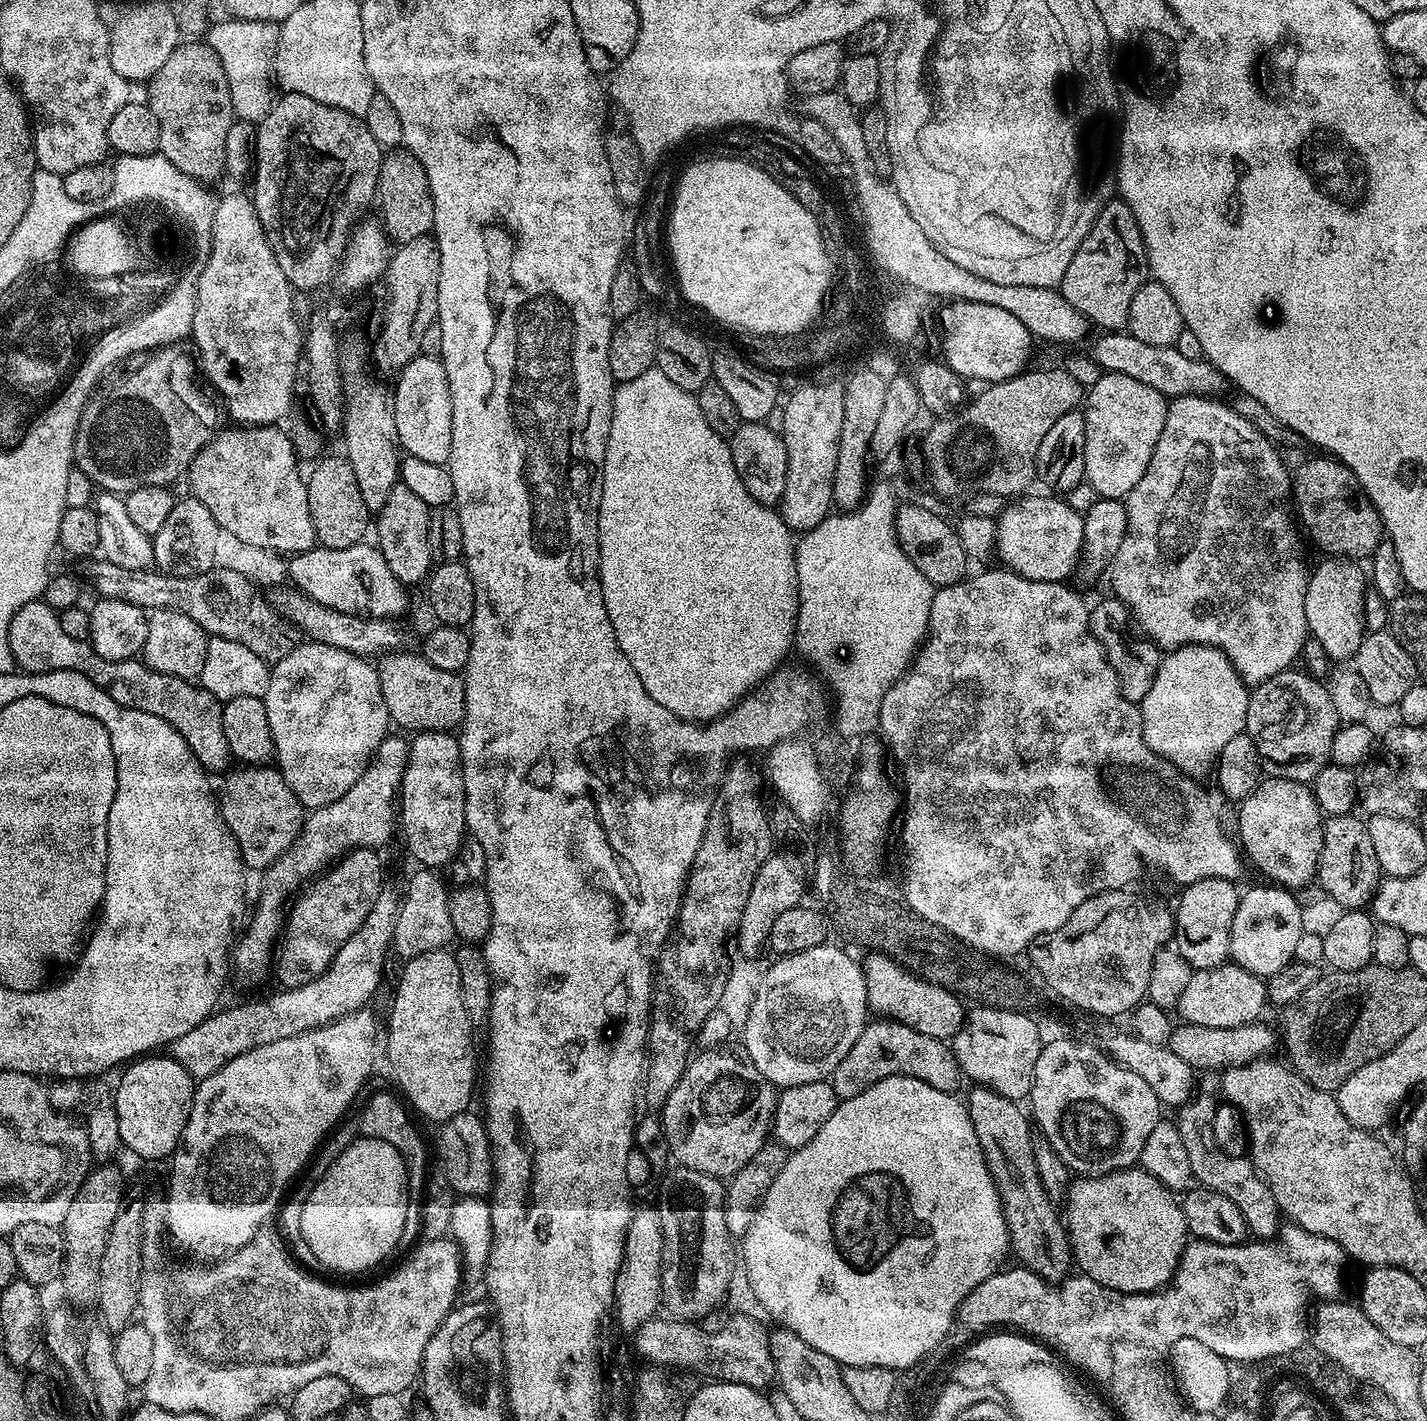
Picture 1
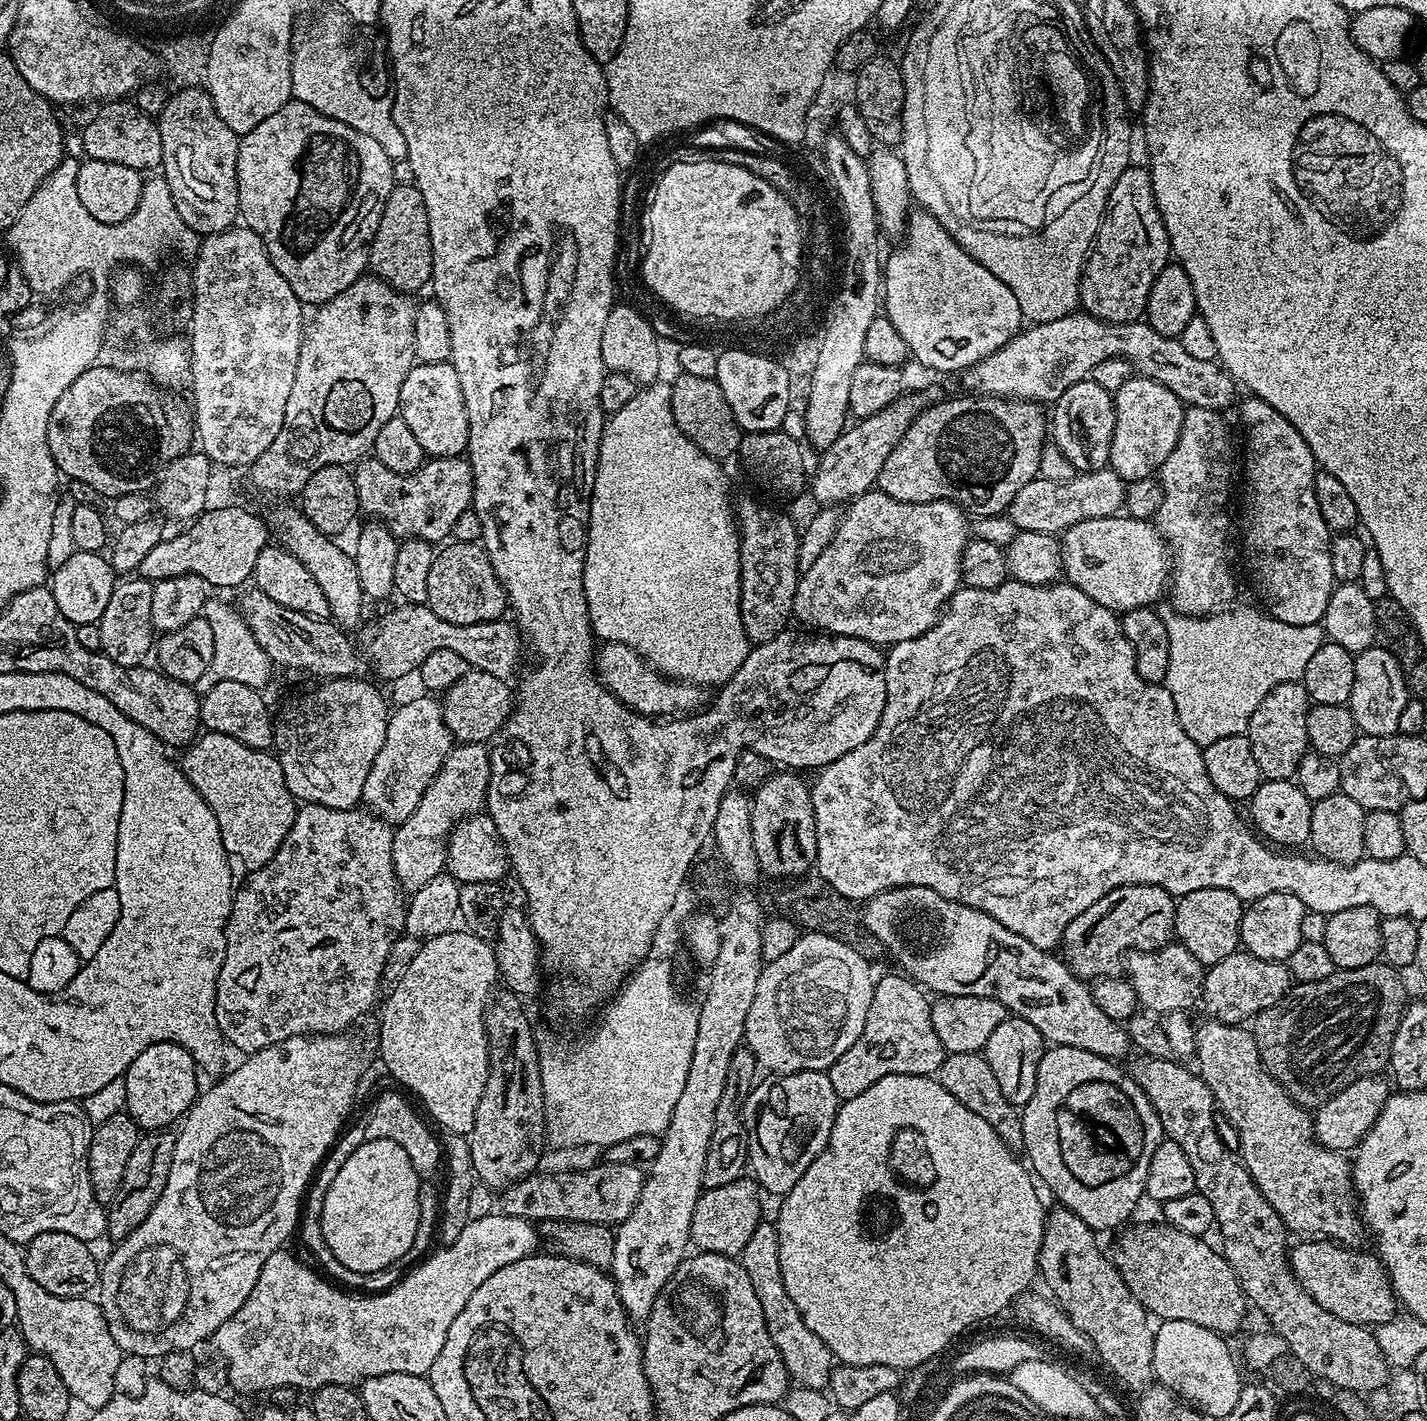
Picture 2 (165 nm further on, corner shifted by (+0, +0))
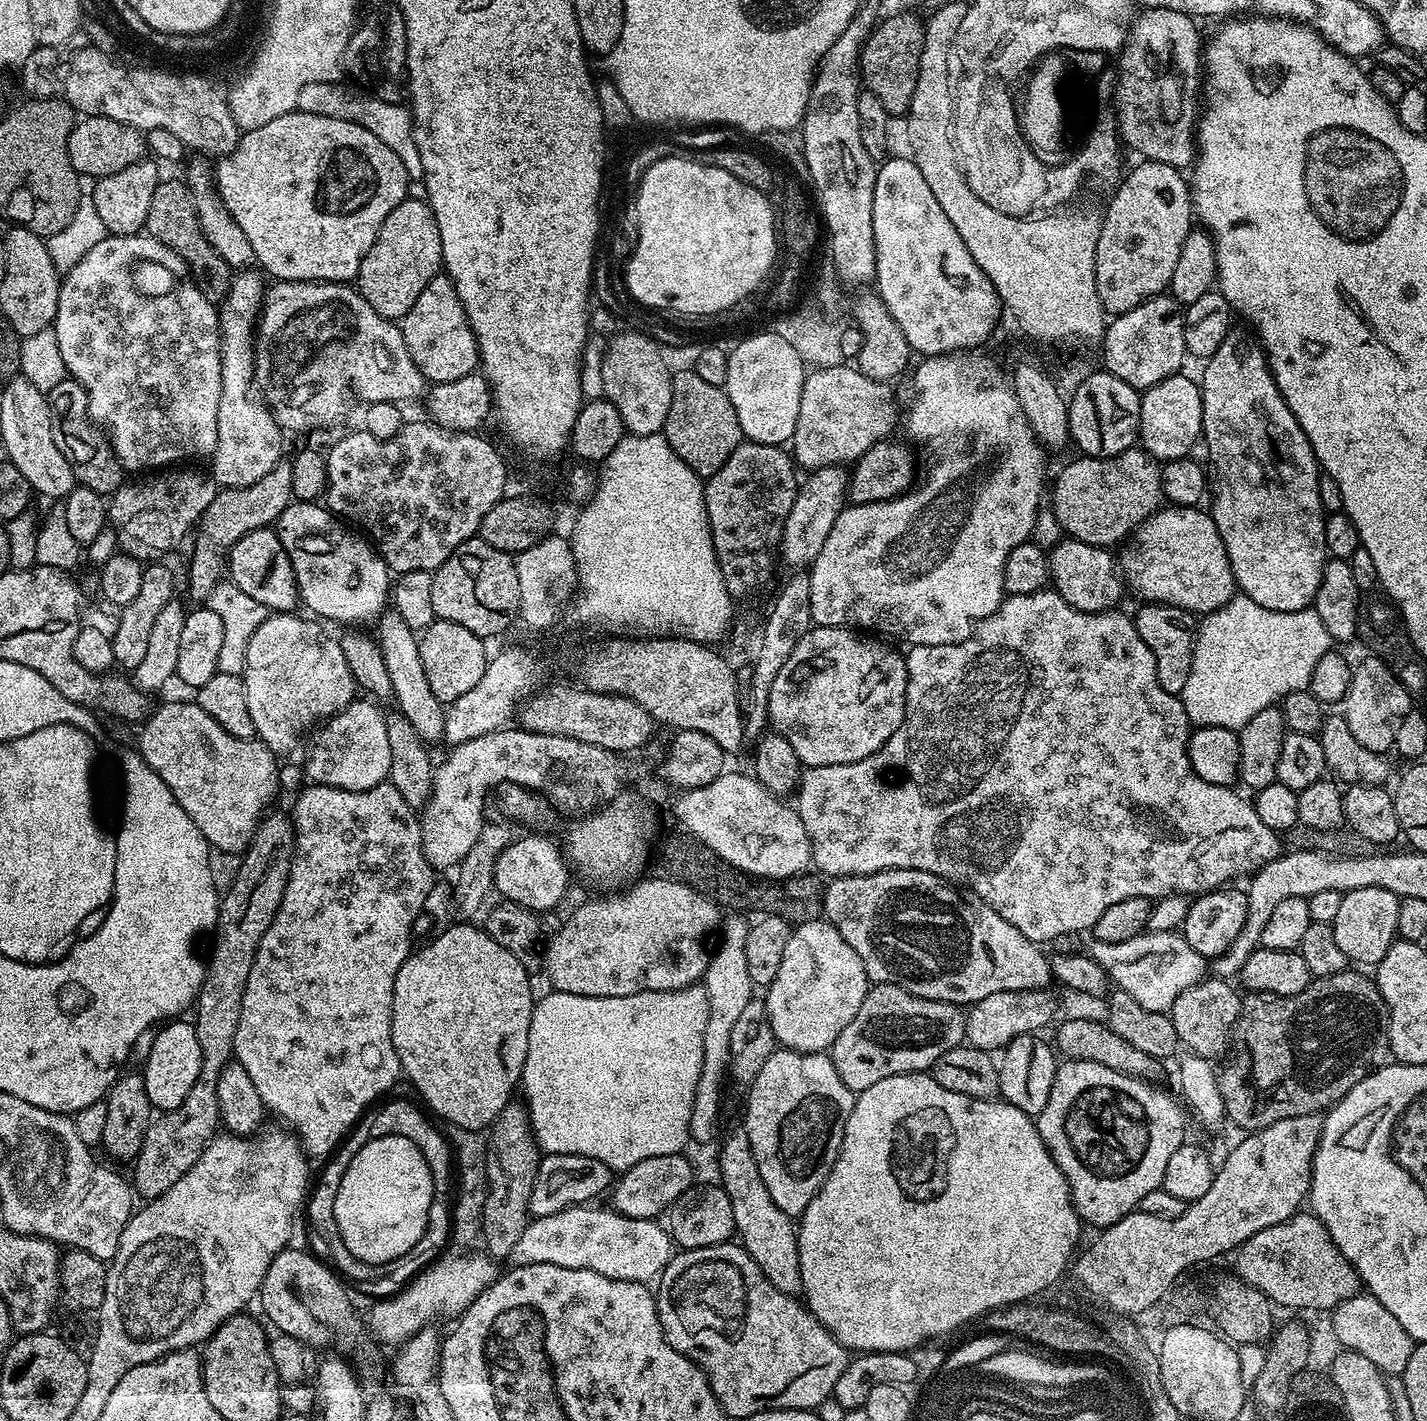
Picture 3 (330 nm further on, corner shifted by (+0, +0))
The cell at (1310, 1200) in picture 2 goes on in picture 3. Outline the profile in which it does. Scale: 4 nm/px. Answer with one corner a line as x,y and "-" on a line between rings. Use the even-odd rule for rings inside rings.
1205,978
1178,994
1170,1015
1180,1044
1188,1047
1185,1049
1189,1053
1215,1061
1216,1056
1223,1057
1229,1051
1230,1030
1235,1029
1242,996
1228,984
1231,983
1224,978

